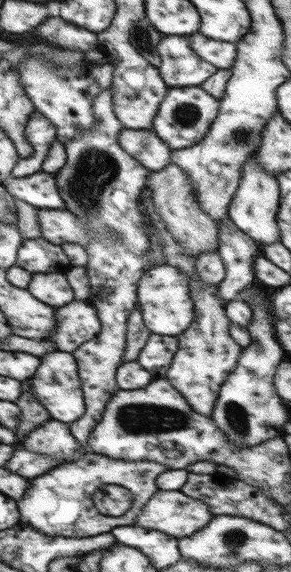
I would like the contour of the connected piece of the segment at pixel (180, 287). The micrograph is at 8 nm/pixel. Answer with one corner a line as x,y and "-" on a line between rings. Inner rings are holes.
167,264
151,267
138,283
138,307
145,327
152,334
178,338
193,323
195,316
185,272

